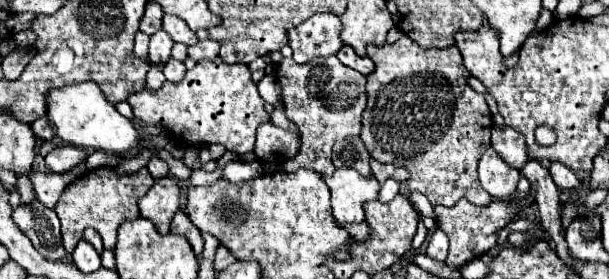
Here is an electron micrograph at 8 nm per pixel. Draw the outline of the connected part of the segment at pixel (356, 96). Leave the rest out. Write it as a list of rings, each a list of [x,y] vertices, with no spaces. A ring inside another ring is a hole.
[[[330,56],[312,60],[310,64],[298,64],[292,58],[282,58],[276,66],[276,80],[282,86],[284,112],[302,132],[300,152],[292,160],[284,162],[284,170],[296,172],[298,168],[312,168],[322,174],[332,174],[336,170],[330,158],[334,142],[360,136],[362,112],[366,108],[366,78],[344,66],[336,56]]]

